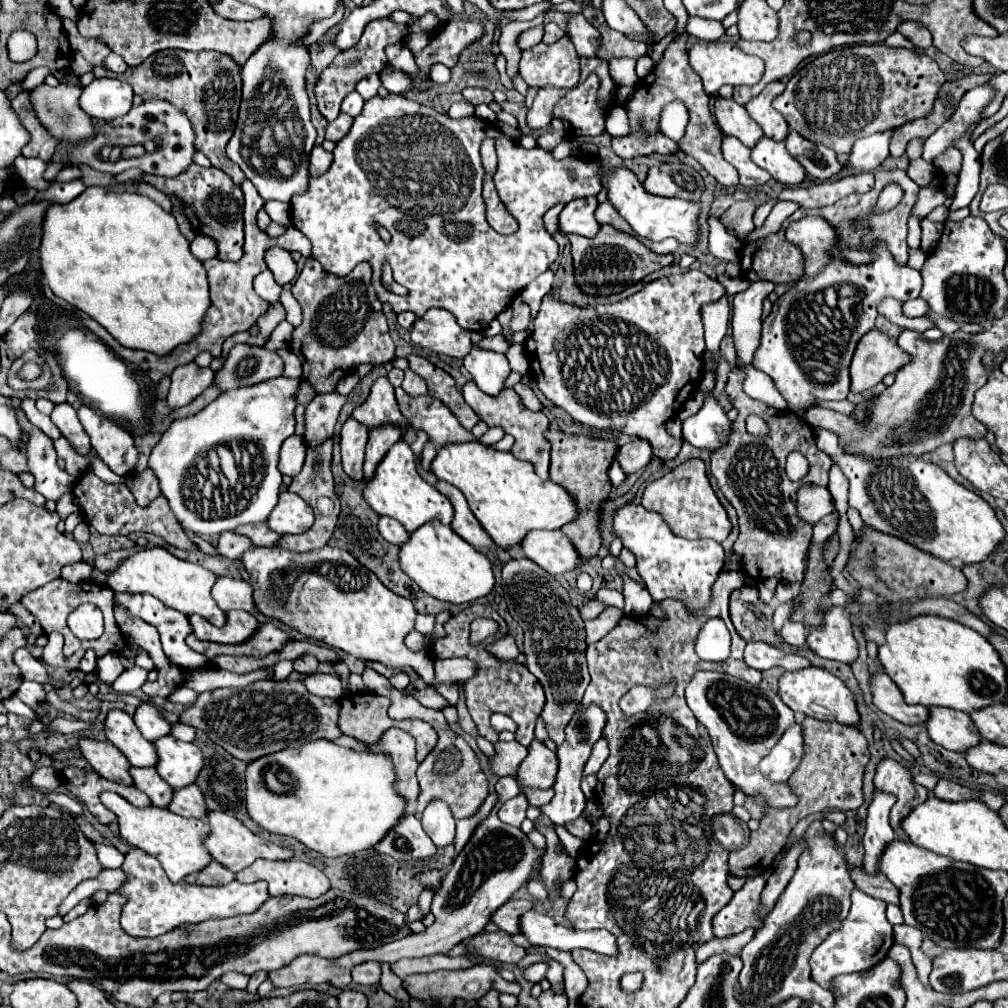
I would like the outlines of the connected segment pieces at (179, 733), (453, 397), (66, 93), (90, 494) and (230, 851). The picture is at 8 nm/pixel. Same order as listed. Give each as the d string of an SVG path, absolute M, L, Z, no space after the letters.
M172 723L172 735L174 735L176 739L180 739L180 741L188 741L188 743L192 743L192 741L194 741L196 731L194 731L192 727L188 727L188 725Z
M408 355L406 359L408 359L410 369L426 381L428 393L434 399L440 399L446 407L450 407L450 411L458 417L458 421L468 431L480 421L478 415L474 415L474 411L468 407L468 403L464 403L462 393L456 389L456 381L446 371L434 367L428 359L424 359L420 355Z
M68 73L68 85L48 87L38 85L30 99L34 103L34 111L38 119L52 131L52 135L58 135L60 141L66 143L80 143L84 139L90 139L94 135L92 121L78 105L80 87L74 85L76 75Z
M88 471L74 485L74 497L76 497L76 501L82 509L82 515L84 515L86 523L92 525L98 533L104 533L104 535L130 535L134 531L146 531L146 533L154 533L154 535L166 539L170 545L176 545L180 549L188 549L188 551L198 549L186 537L182 527L178 525L172 509L168 507L168 501L164 499L164 495L156 497L148 507L140 507L136 503L134 495L130 493L130 489L124 483L110 485L110 483L104 483L100 477L96 477L94 473Z
M212 811L212 813L208 813L208 823L210 823L210 827L212 827L212 833L210 833L208 839L204 841L204 845L208 847L210 855L212 855L220 865L224 865L226 869L230 869L232 873L242 871L244 867L252 865L256 859L286 861L286 859L292 859L292 857L294 857L294 851L292 851L292 849L286 849L286 847L274 845L274 843L270 843L270 841L264 841L260 835L252 833L242 821L238 821L236 817L228 815L228 813Z

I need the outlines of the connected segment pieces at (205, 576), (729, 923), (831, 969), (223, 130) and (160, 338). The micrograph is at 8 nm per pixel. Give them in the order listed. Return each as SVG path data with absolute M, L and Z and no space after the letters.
M144 549L140 553L134 553L132 557L128 557L126 561L122 561L112 575L108 575L108 587L112 591L118 593L150 593L156 599L160 599L162 603L166 603L168 607L184 613L184 615L200 615L204 619L208 619L212 625L222 627L226 625L226 613L216 605L216 601L212 599L210 591L212 585L216 583L216 575L196 563L188 563L182 561L178 557L174 557L172 553L168 553L166 549Z
M750 877L748 883L734 893L732 901L712 917L712 933L718 939L742 933L746 927L758 927L756 909L760 907L760 893L764 889L762 877Z
M854 889L852 907L848 917L842 923L842 929L834 931L810 957L812 979L820 987L830 989L832 979L836 975L866 971L868 967L874 967L876 963L880 963L888 955L888 949L892 947L892 943L894 943L894 935L892 935L892 925L886 919L886 903L870 895L864 895L864 891L860 889Z
M160 51L152 55L148 61L140 63L138 67L128 67L124 73L112 75L120 81L126 81L132 85L134 93L144 99L166 99L172 105L180 107L188 119L192 121L192 127L196 131L196 147L202 151L214 167L226 171L226 175L236 183L242 185L246 179L238 165L234 165L226 157L226 143L230 141L234 133L234 125L238 119L238 107L240 107L240 91L242 91L242 79L240 69L228 55L220 55L216 51Z
M88 187L80 197L66 205L50 205L48 213L44 217L44 235L42 235L42 245L40 245L40 261L42 261L42 273L48 279L48 285L52 293L70 305L78 307L84 311L88 317L98 321L120 345L130 347L130 349L142 349L150 351L156 355L168 355L172 349L176 349L182 343L190 343L200 331L202 331L202 321L204 315L210 307L210 293L208 293L208 279L206 279L206 269L200 259L196 259L190 253L190 241L180 233L178 223L172 213L164 211L158 203L148 199L146 195L138 193L114 193L104 187Z

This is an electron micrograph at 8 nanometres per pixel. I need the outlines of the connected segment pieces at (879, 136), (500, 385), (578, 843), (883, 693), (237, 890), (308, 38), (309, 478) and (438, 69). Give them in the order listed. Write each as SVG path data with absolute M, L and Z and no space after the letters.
M882 131L882 133L874 133L872 137L864 137L856 141L850 153L850 163L844 167L840 175L846 175L850 169L856 169L856 171L878 169L890 155L892 133L894 131Z
M472 347L472 351L464 357L466 371L474 377L474 383L492 397L498 397L504 389L504 381L510 375L508 359L502 353L484 351Z
M553 825L556 830L556 835L562 843L564 843L564 847L566 847L566 853L570 855L570 857L578 857L580 855L580 849L582 849L582 845L584 845L584 841L582 839L578 839L574 835L568 833L565 827L560 825Z
M876 673L870 681L872 687L872 697L874 697L874 705L884 711L886 715L894 717L896 721L904 723L904 725L922 725L928 721L928 709L920 707L920 705L908 705L900 693L900 689L896 687L896 683L884 673Z
M132 847L130 853L126 855L122 871L128 873L130 879L120 887L120 891L128 897L120 923L122 929L132 937L158 937L180 925L196 925L208 919L228 919L236 915L254 913L270 897L264 881L252 885L232 881L222 887L200 887L200 885L188 885L184 881L174 885L166 877L158 859L136 847Z
M340 3L340 5L336 7L336 13L334 13L332 17L322 19L322 21L314 21L314 23L312 23L312 27L308 29L308 35L302 37L304 45L308 47L308 45L316 43L316 41L318 41L318 39L328 31L328 29L332 29L334 25L338 25L338 23L342 21L342 17L344 17L344 3Z
M328 437L316 449L308 449L302 471L294 477L288 491L300 495L310 507L316 509L318 497L338 499L334 493L334 477L332 477L332 437Z
M434 65L434 67L432 67L430 77L432 77L432 81L434 81L434 83L438 83L438 85L448 83L448 81L450 81L450 69L448 69L448 67L444 67L444 65Z

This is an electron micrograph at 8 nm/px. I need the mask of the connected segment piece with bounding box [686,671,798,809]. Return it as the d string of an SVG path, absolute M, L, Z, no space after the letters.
M698 671L686 687L686 701L696 719L708 729L724 775L740 791L762 797L764 803L774 809L798 805L798 797L786 781L772 783L758 769L758 763L770 753L786 727L794 723L794 711L782 703L776 693L764 693L760 687L718 671Z

